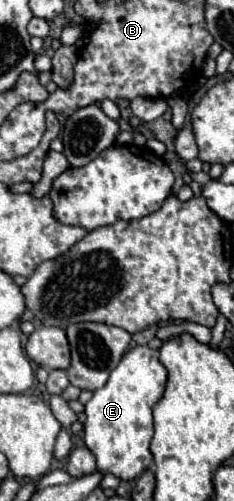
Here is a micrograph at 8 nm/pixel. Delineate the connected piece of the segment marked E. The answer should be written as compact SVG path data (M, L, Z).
M139 345L129 349L111 371L109 381L93 393L85 405L85 445L97 457L97 471L113 473L121 481L139 477L153 461L149 443L153 437L153 405L165 391L165 367L159 361L159 349Z

